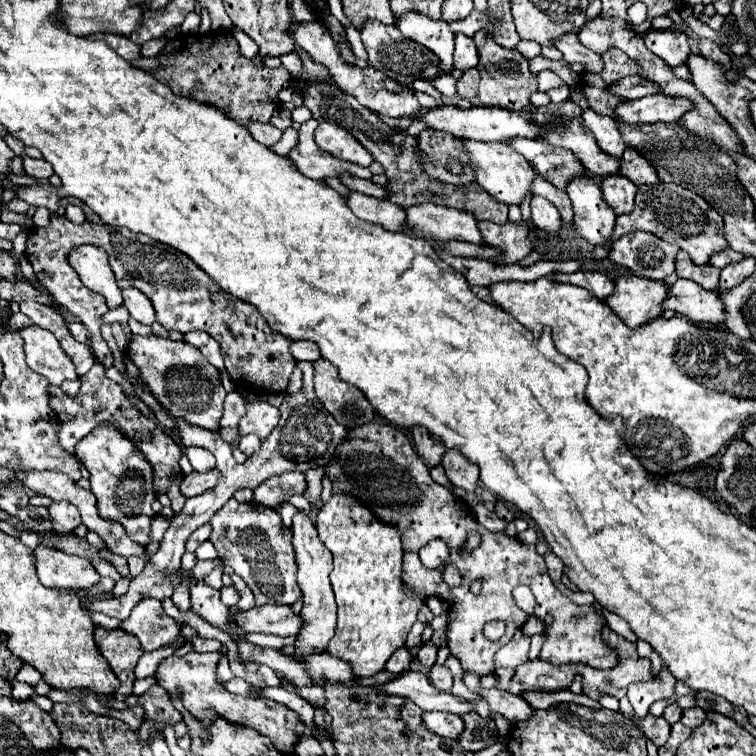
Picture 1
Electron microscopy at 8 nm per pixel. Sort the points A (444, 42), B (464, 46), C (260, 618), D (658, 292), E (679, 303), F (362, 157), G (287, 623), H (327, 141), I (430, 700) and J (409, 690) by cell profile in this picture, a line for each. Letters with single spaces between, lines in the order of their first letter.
A
B
C G
D
E
F H
I J

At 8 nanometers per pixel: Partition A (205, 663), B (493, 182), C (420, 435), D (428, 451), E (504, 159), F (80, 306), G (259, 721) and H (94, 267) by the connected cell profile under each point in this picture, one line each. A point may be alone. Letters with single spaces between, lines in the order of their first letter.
A G
B E
C D
F
H

